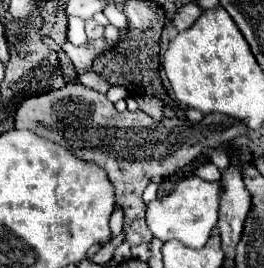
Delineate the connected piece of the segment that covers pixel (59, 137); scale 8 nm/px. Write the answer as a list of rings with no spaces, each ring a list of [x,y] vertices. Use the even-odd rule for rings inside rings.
[[[66,84],[58,92],[24,100],[16,110],[16,128],[52,140],[76,158],[96,164],[106,172],[114,186],[116,206],[124,212],[124,240],[130,246],[152,240],[152,232],[144,222],[146,204],[142,200],[142,192],[152,176],[172,174],[198,158],[206,148],[220,148],[248,132],[246,124],[218,112],[204,114],[200,122],[190,122],[188,118],[154,120],[142,110],[116,112],[106,94],[86,88],[84,84]]]

